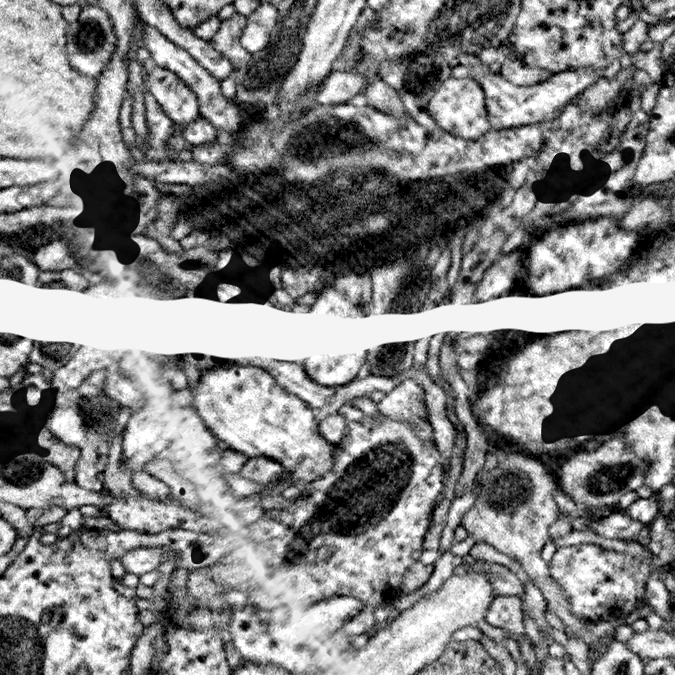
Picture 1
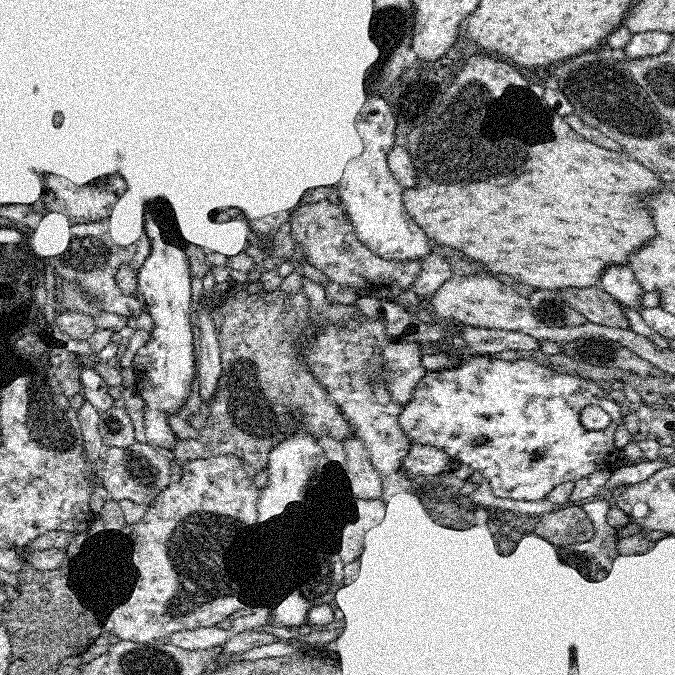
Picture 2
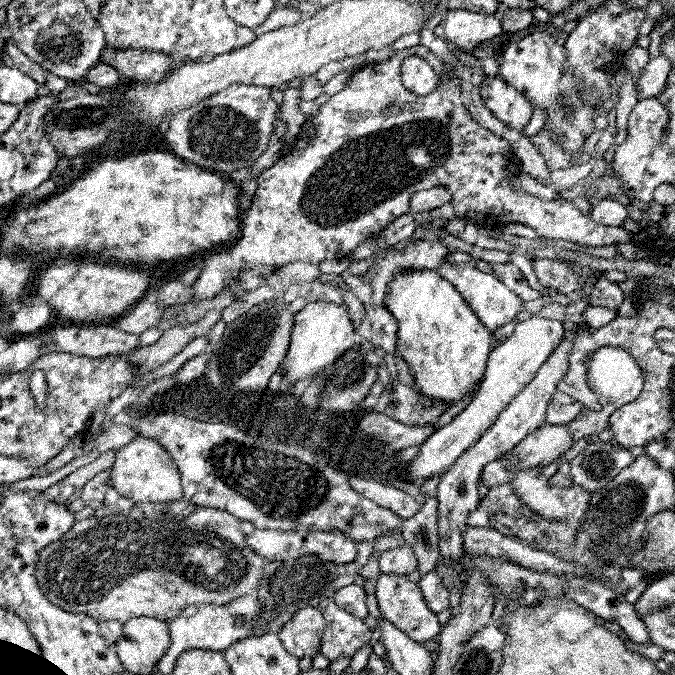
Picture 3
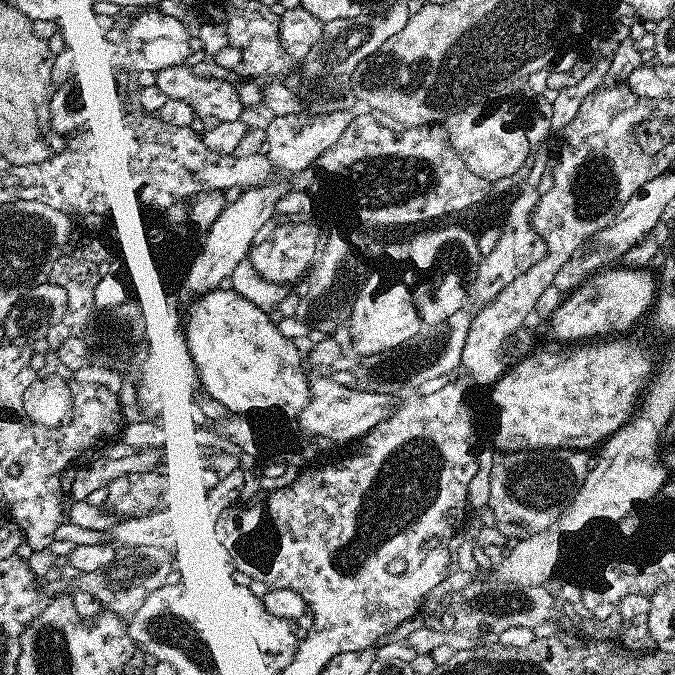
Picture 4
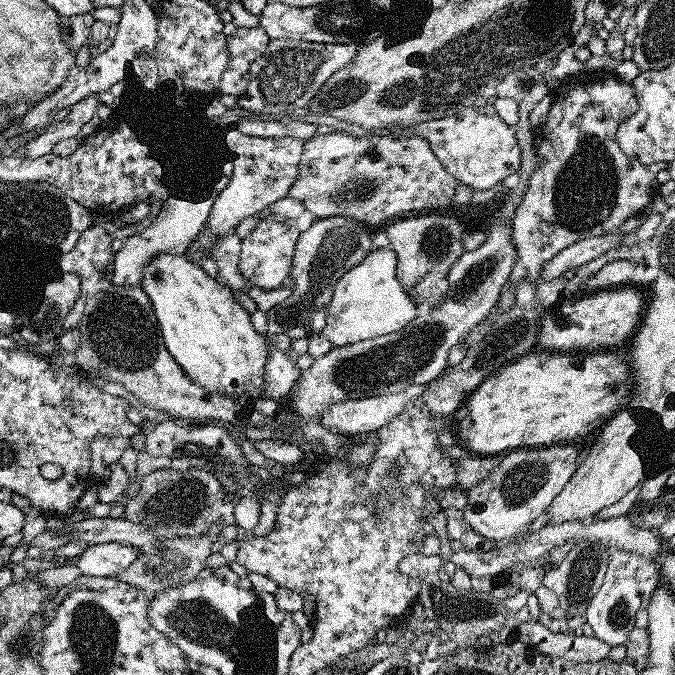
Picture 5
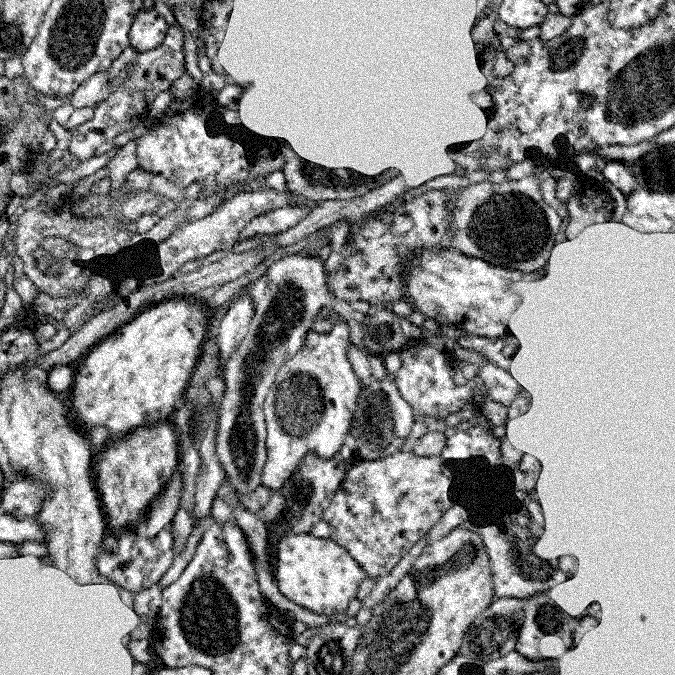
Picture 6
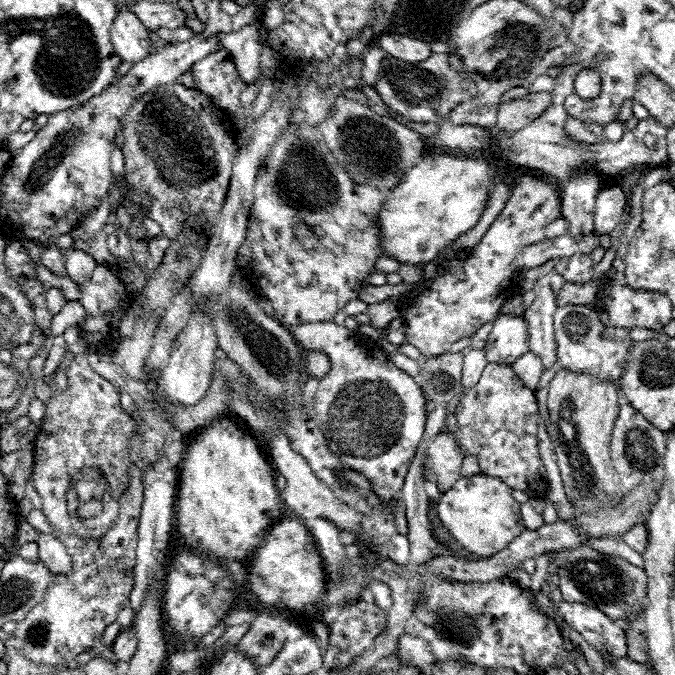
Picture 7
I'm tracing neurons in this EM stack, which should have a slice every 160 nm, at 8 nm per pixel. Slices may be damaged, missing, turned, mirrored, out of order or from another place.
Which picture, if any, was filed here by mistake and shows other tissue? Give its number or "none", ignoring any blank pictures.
2

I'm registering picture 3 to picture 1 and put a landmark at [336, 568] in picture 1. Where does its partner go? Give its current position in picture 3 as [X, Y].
[413, 123]

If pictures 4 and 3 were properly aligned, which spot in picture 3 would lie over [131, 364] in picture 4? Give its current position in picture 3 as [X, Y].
[528, 384]

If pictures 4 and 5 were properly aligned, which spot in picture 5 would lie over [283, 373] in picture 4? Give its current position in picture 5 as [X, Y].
[258, 370]

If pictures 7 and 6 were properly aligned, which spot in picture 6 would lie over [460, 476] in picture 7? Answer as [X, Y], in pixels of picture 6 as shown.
[318, 531]

